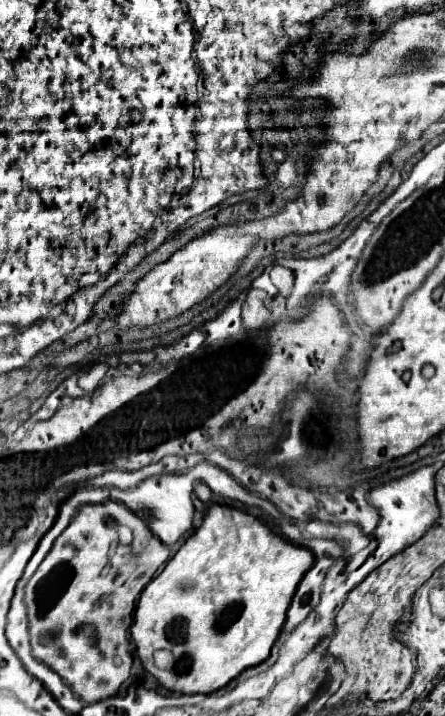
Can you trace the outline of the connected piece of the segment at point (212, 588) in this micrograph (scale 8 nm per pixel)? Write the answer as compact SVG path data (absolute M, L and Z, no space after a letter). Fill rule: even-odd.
M227 504L209 506L201 526L195 528L177 554L167 562L165 570L141 592L135 608L135 622L131 626L131 640L135 642L145 670L169 690L181 694L209 694L223 688L245 668L261 664L269 656L271 646L285 624L289 602L313 562L315 558L307 548L285 542L285 538L275 530L269 530L269 524L261 518L253 518L251 514L245 514L245 510ZM161 648L171 650L177 656L171 670L159 670L153 664L153 652Z

